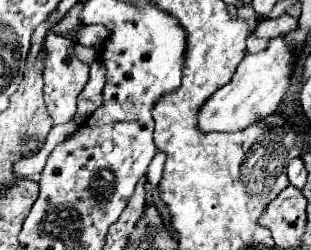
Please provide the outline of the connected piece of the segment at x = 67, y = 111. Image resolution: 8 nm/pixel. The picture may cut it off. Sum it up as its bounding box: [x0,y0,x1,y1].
[43,33,89,125]

